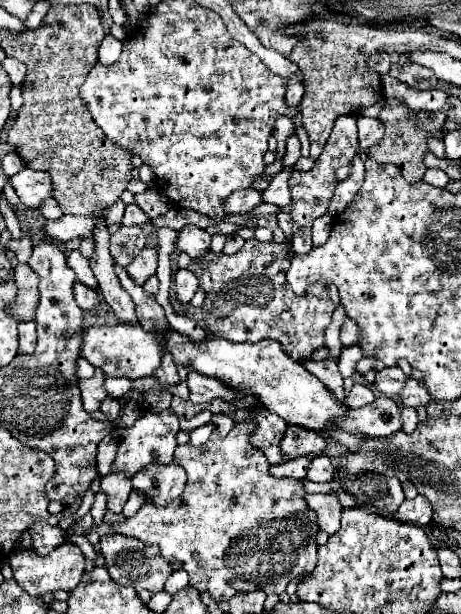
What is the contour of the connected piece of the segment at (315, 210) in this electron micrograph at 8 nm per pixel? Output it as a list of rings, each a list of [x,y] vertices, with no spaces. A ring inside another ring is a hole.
[[[340,116],[334,122],[334,128],[330,132],[330,138],[320,154],[320,158],[314,162],[314,168],[300,174],[294,172],[290,178],[290,190],[292,190],[292,200],[294,200],[294,208],[290,212],[292,220],[294,220],[294,234],[292,234],[292,248],[296,254],[306,254],[308,250],[312,250],[312,222],[320,216],[324,216],[328,212],[330,200],[334,196],[334,190],[338,186],[336,180],[336,170],[340,166],[348,166],[354,156],[358,154],[358,134],[356,134],[356,118],[354,116]]]

